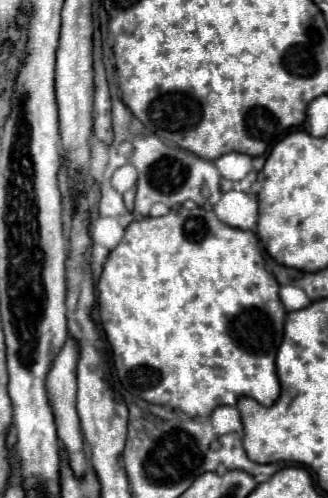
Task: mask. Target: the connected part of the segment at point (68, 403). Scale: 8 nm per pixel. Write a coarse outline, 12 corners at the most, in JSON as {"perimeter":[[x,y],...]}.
{"perimeter":[[68,338],[48,372],[58,438],[76,476],[88,470],[76,412],[78,346]]}

